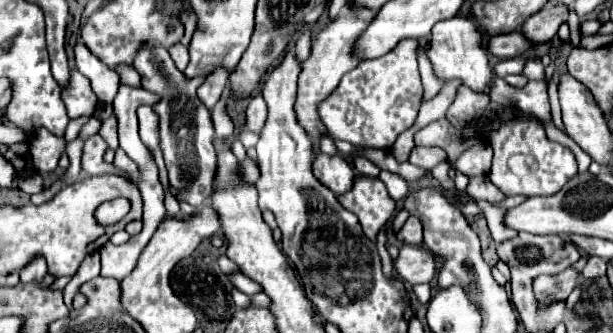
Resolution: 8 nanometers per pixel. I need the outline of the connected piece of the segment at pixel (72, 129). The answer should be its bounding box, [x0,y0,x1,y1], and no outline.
[65,116,91,142]

